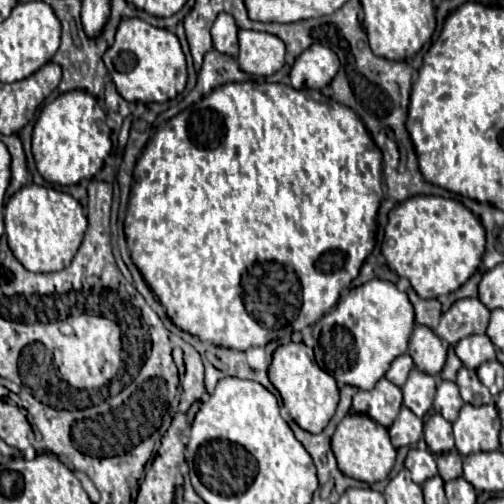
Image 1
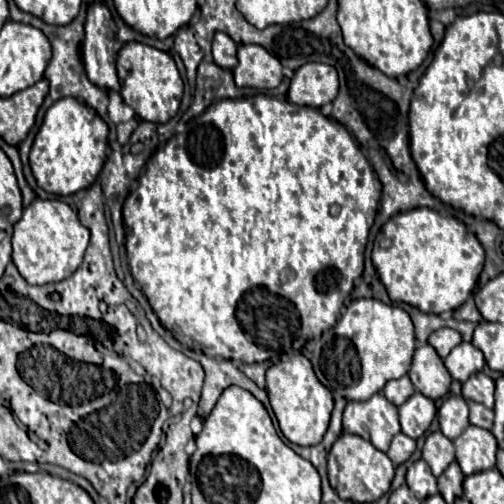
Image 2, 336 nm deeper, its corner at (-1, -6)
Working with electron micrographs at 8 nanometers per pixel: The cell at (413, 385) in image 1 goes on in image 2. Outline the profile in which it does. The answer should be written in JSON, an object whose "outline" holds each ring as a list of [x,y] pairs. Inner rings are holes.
{"outline":[[[415,392],[407,402],[399,406],[399,420],[401,432],[409,438],[419,438],[435,418],[435,404],[431,398]]]}

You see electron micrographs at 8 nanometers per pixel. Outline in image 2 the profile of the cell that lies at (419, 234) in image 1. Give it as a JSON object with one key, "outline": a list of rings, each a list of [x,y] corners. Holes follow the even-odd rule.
{"outline":[[[413,208],[413,210],[391,216],[381,228],[381,238],[387,242],[387,246],[373,248],[373,264],[379,272],[379,278],[385,284],[391,300],[407,302],[411,306],[417,306],[423,312],[441,314],[441,312],[459,308],[473,292],[477,278],[483,270],[485,252],[483,252],[477,236],[457,218],[443,216],[431,208]]]}

